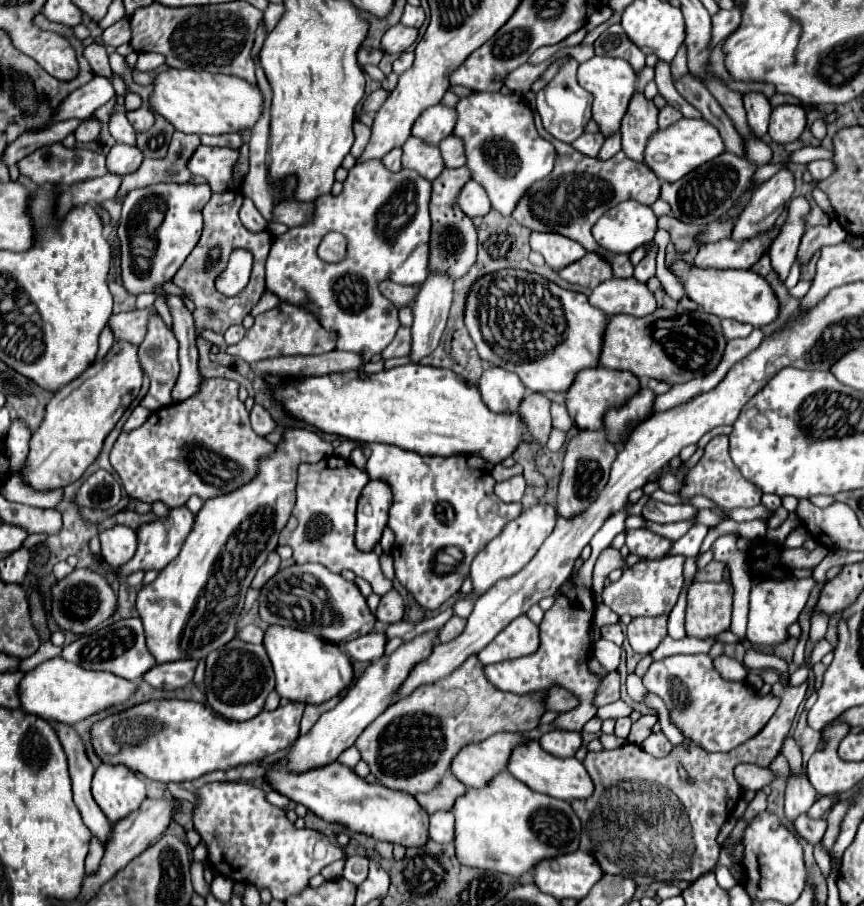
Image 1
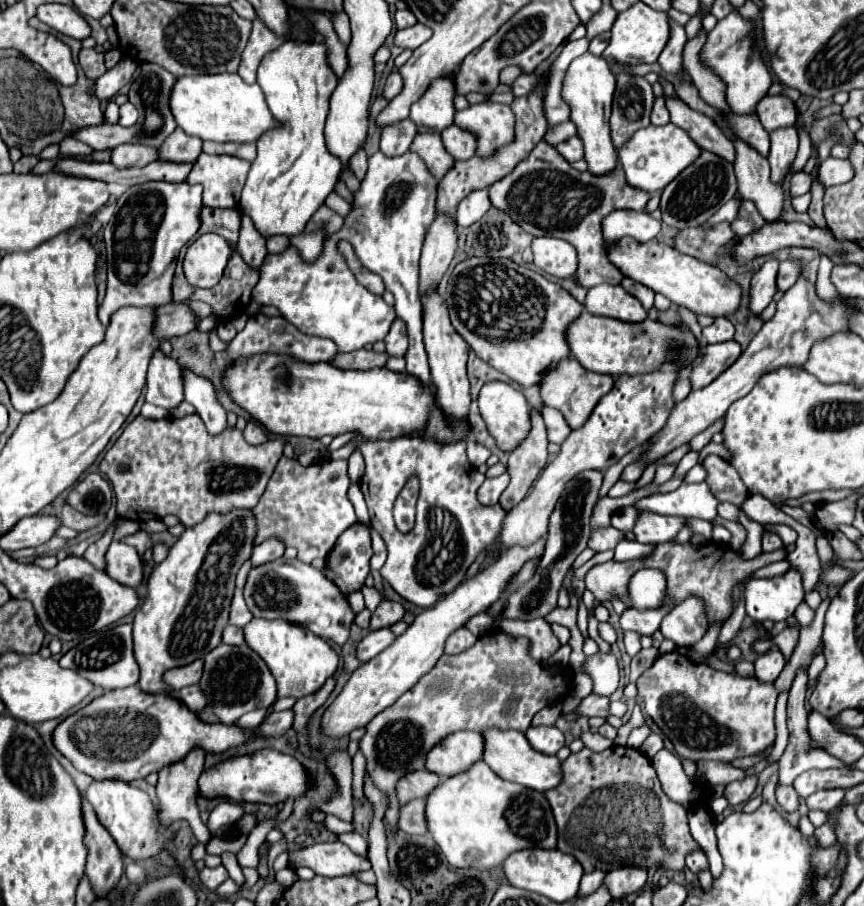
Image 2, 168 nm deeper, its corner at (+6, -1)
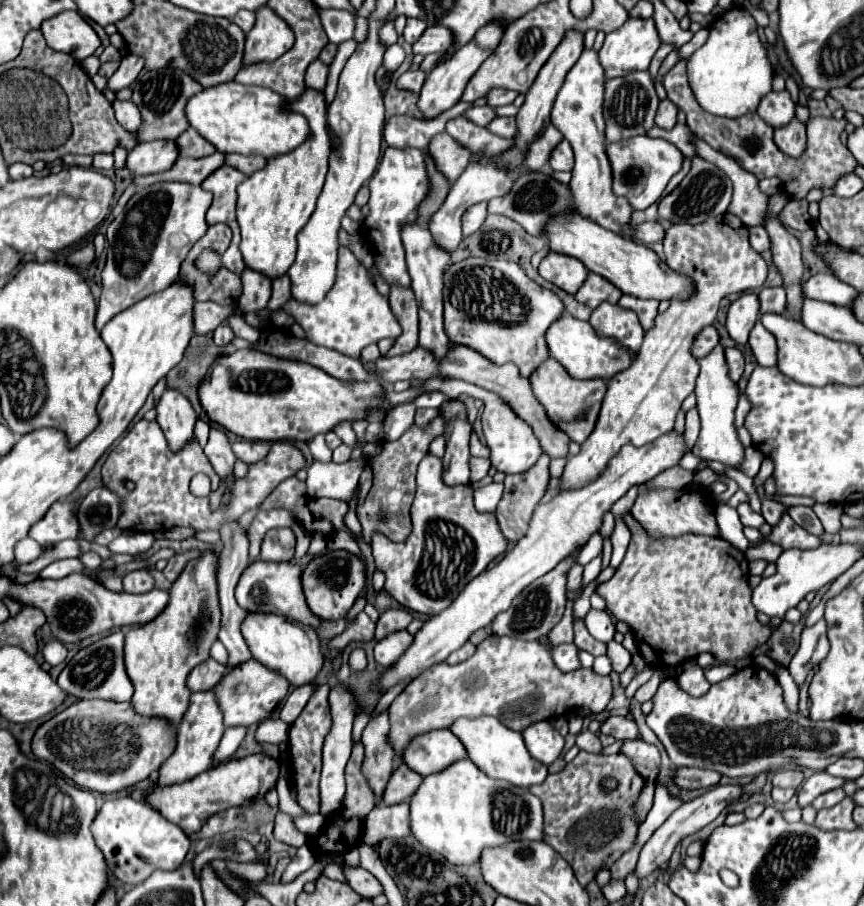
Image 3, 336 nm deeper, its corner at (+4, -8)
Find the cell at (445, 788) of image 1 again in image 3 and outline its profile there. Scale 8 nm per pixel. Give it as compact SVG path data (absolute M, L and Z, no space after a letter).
M405 764L397 766L393 770L393 776L385 788L385 794L383 794L383 804L399 804L399 802L405 802L413 796L415 788L419 788L419 784L423 782L423 778L413 772L411 768L407 768Z

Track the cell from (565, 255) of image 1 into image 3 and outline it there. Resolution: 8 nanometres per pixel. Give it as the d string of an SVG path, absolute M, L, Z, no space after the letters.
M549 250L539 264L539 274L561 290L575 294L587 278L587 268L583 268L579 260L571 260L571 256L559 256L559 252Z

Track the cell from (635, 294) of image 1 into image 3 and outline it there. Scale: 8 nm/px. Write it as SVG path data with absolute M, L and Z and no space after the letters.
M599 304L599 308L591 312L589 322L601 336L613 336L621 346L631 350L639 350L639 344L643 342L643 326L639 324L639 318L635 312L621 308L619 304Z

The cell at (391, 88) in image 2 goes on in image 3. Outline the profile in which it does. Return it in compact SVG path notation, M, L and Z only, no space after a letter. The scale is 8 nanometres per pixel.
M409 70L409 72L405 72L405 74L401 74L397 78L397 88L419 94L419 90L421 90L421 86L425 82L425 76L427 74L423 70Z

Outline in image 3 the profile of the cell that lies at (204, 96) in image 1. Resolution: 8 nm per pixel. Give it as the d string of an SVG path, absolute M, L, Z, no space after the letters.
M223 82L205 88L191 96L185 108L185 116L191 128L195 128L207 142L219 152L237 154L261 154L265 158L291 152L309 138L307 120L295 112L283 112L283 96L263 86L243 86L239 82Z

